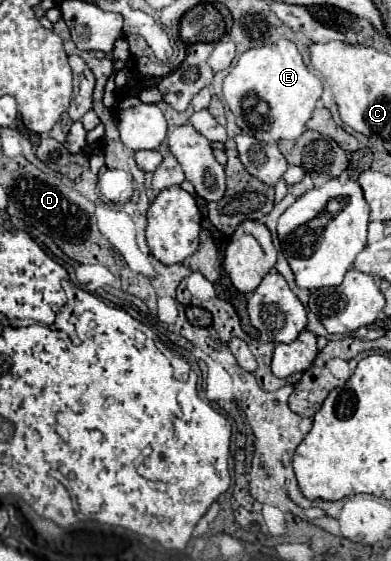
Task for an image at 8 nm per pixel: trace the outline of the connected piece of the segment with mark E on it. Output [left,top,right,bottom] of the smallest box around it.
[222,31,336,143]

